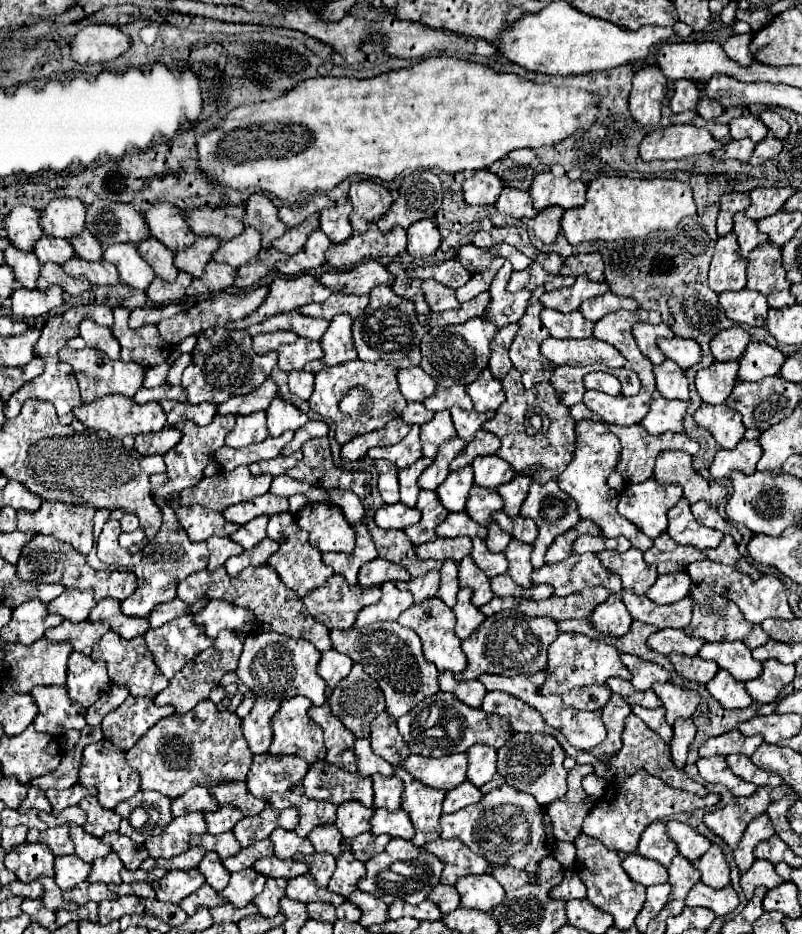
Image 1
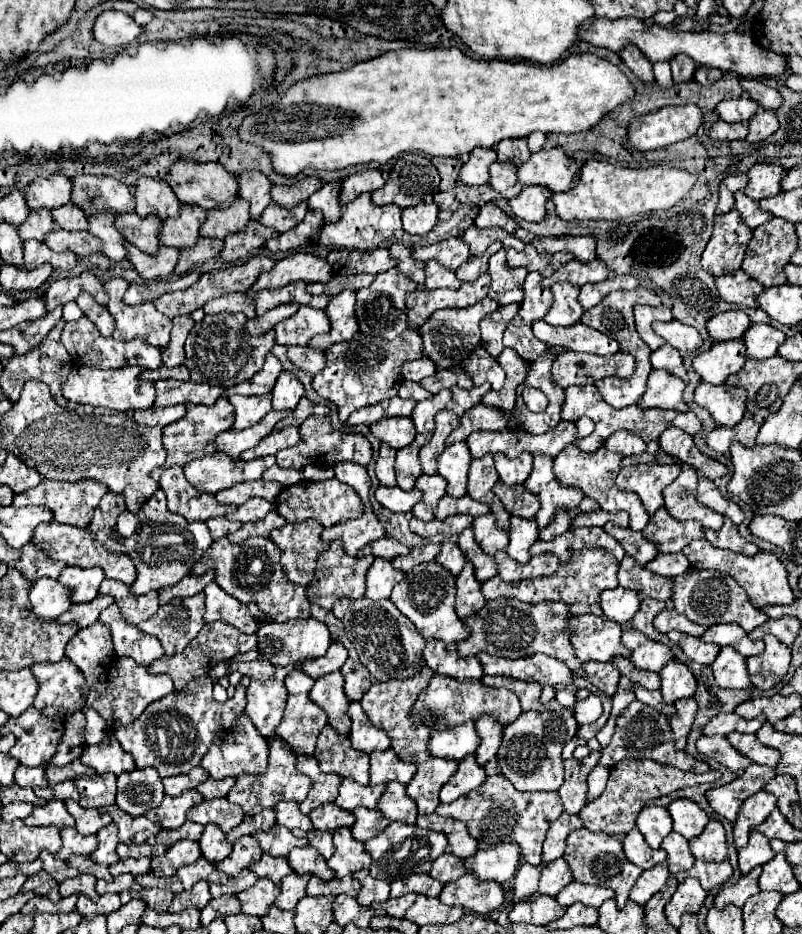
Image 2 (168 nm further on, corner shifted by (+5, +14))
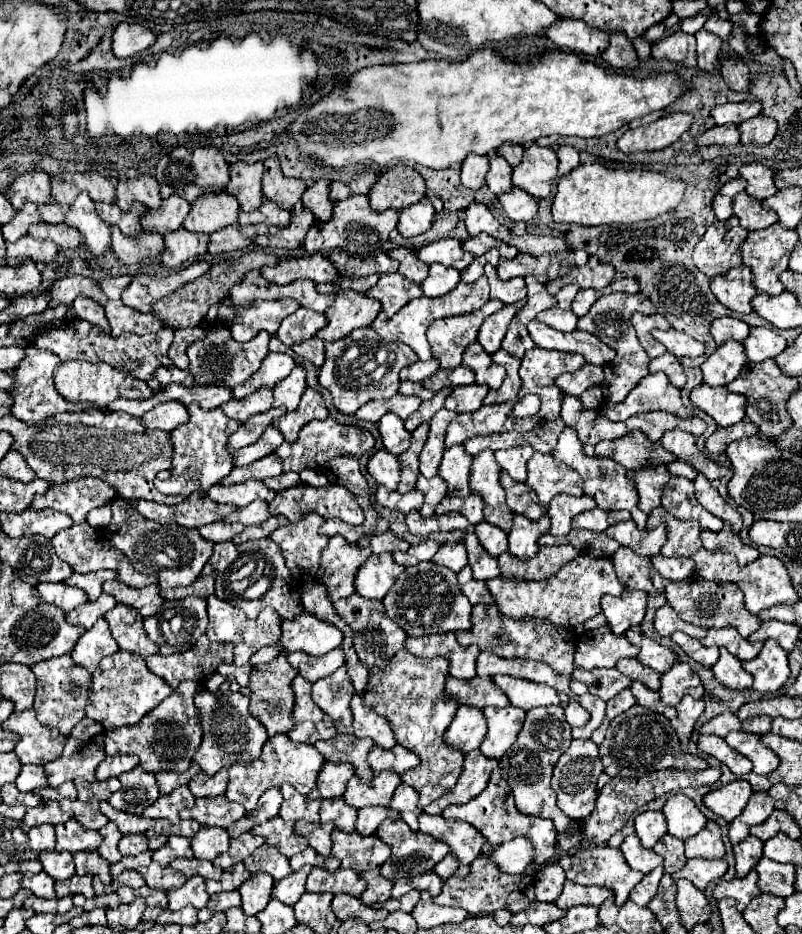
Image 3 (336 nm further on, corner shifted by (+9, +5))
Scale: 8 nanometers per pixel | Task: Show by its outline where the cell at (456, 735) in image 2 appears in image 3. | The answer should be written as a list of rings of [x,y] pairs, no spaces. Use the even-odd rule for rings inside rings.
[[[459,705],[455,719],[451,721],[445,739],[449,745],[457,747],[465,755],[473,749],[479,749],[481,741],[485,739],[487,721],[481,709],[473,705]]]

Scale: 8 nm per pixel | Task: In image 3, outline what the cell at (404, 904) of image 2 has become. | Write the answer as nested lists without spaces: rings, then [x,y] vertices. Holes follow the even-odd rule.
[[[413,889],[413,891],[405,893],[403,897],[399,897],[399,903],[401,903],[401,907],[399,907],[399,909],[409,913],[409,911],[417,905],[417,901],[419,901],[419,891],[415,891],[415,889]]]

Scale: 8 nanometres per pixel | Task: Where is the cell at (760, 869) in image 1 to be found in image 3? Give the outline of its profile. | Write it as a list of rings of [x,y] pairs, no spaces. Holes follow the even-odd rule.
[[[749,835],[745,841],[741,841],[733,847],[733,853],[735,853],[735,861],[737,861],[737,877],[745,877],[757,865],[757,861],[763,857],[763,841]]]

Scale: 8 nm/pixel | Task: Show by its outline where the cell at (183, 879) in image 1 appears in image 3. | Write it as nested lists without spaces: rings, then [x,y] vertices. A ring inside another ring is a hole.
[[[171,835],[169,841],[157,849],[153,853],[153,859],[159,863],[159,865],[169,865],[173,859],[177,857],[193,857],[193,849],[191,849],[191,841],[187,837],[181,837],[181,835]]]

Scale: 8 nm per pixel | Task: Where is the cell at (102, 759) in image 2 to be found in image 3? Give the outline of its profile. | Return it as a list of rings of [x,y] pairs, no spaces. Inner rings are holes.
[[[115,755],[107,757],[99,767],[97,767],[97,779],[105,781],[109,777],[119,777],[121,773],[133,769],[139,763],[139,757],[135,755]]]

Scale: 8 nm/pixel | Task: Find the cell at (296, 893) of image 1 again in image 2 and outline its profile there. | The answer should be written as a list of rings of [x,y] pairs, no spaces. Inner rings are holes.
[[[311,846],[295,848],[287,856],[295,874],[299,874],[299,876],[309,874],[309,876],[317,876],[323,882],[329,882],[329,880],[335,878],[335,874],[327,866],[327,862],[323,862],[321,858],[323,856],[319,856],[319,852],[315,852],[315,848],[311,848]]]

